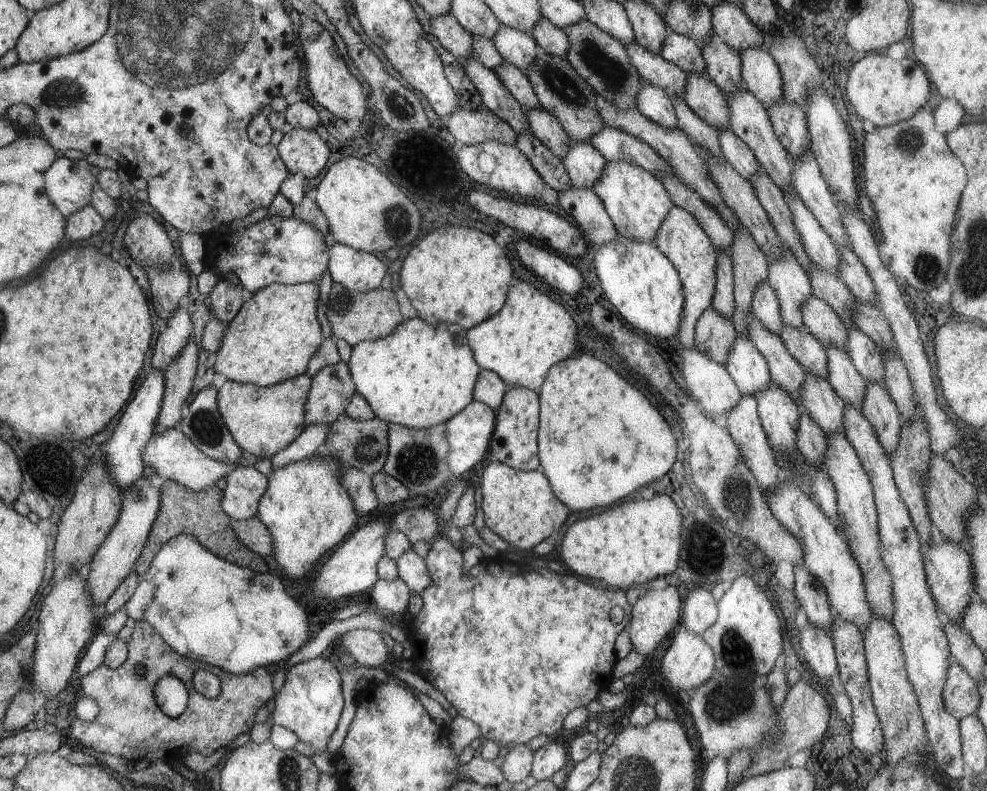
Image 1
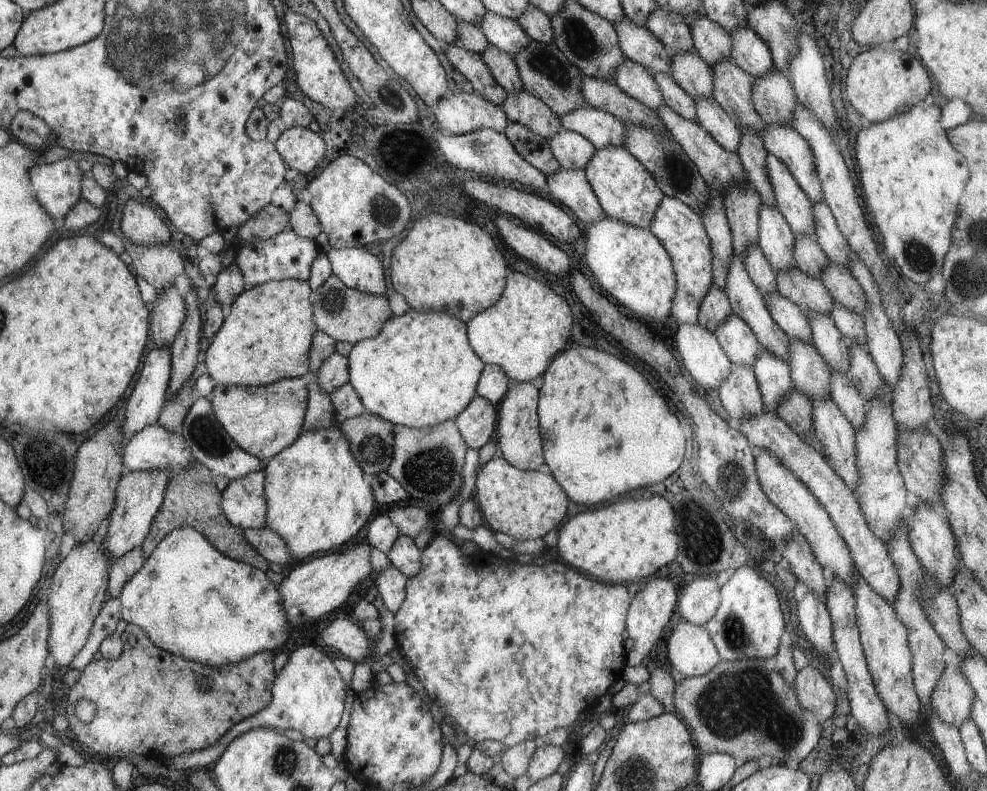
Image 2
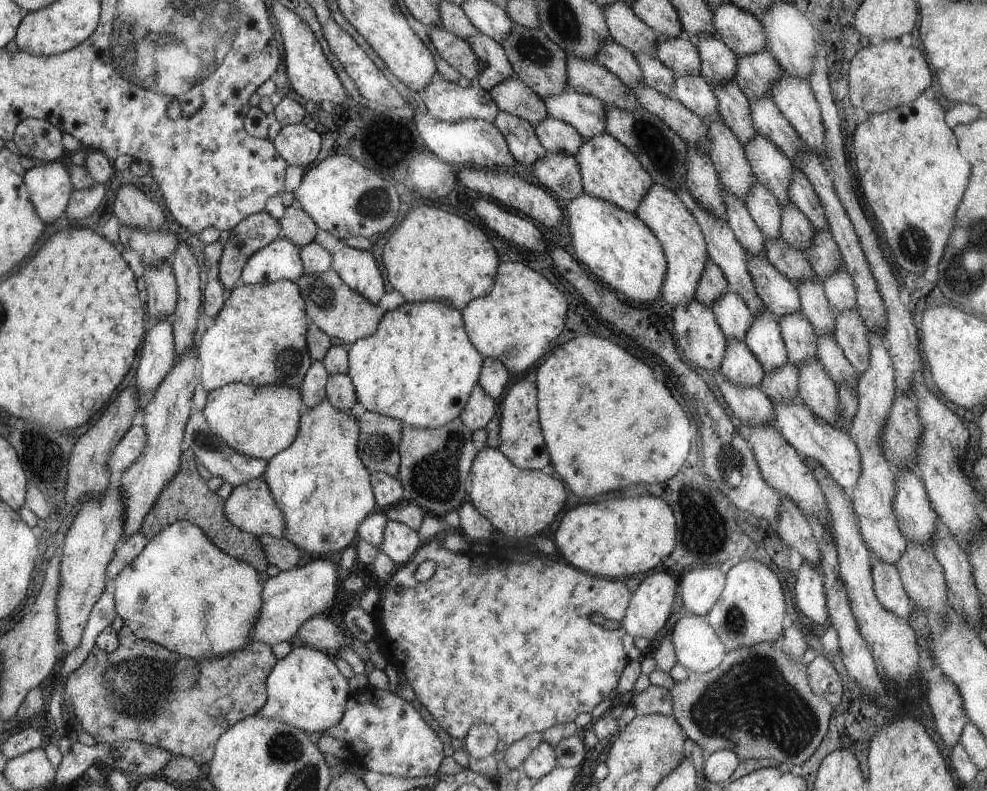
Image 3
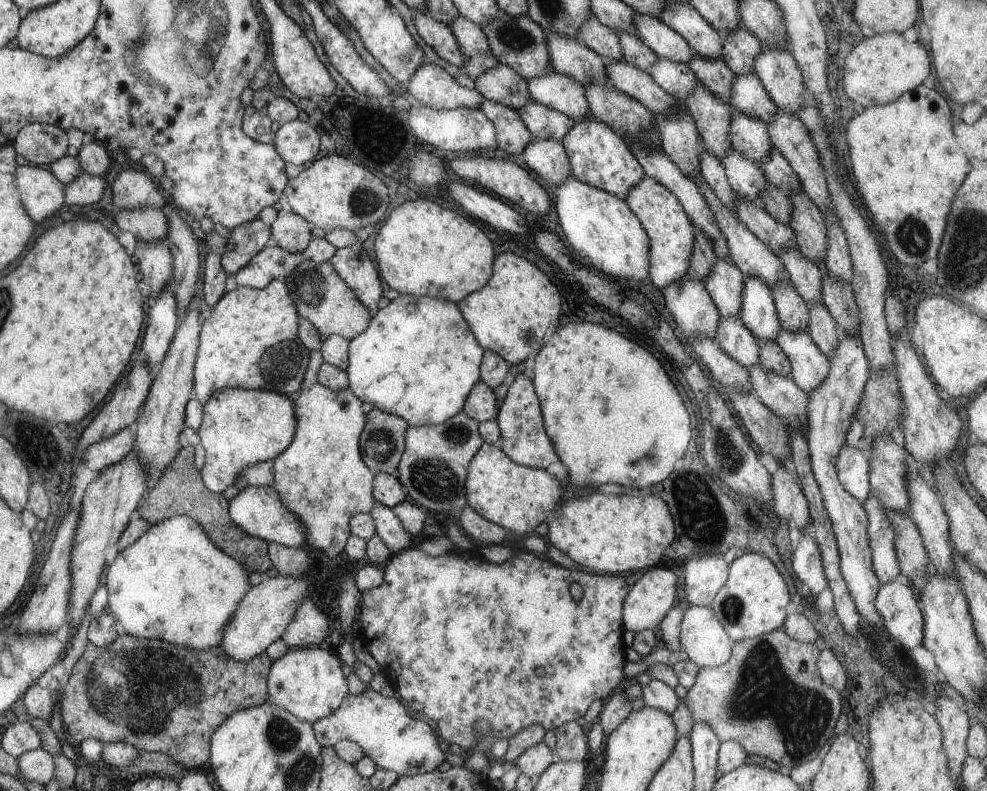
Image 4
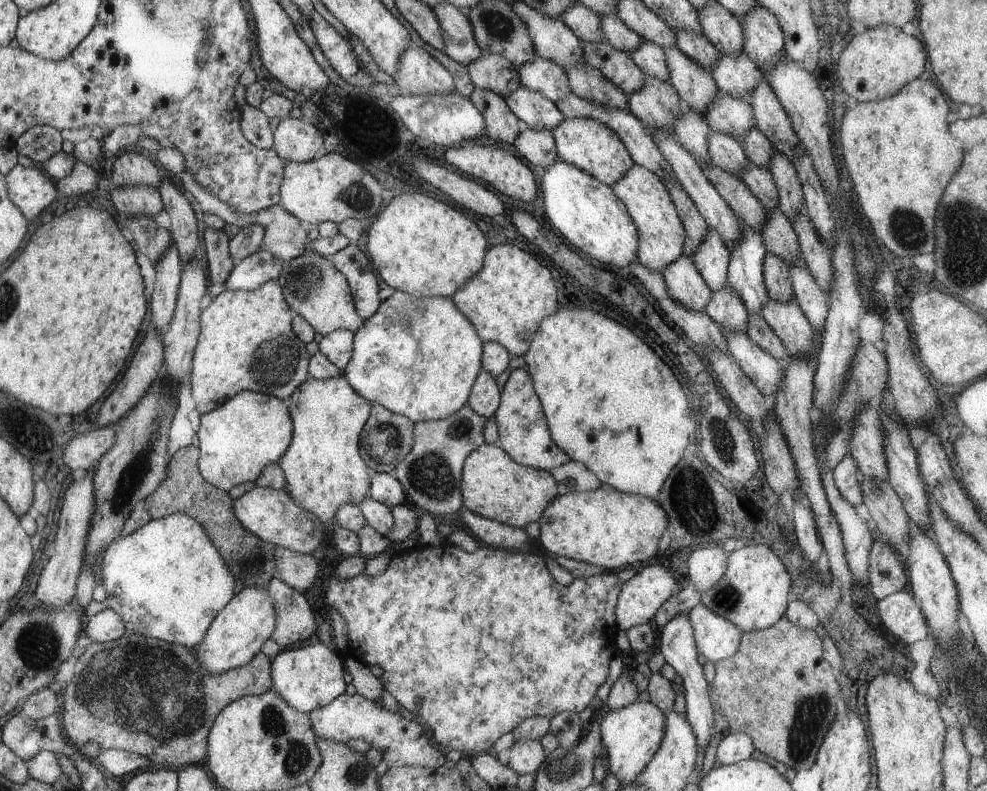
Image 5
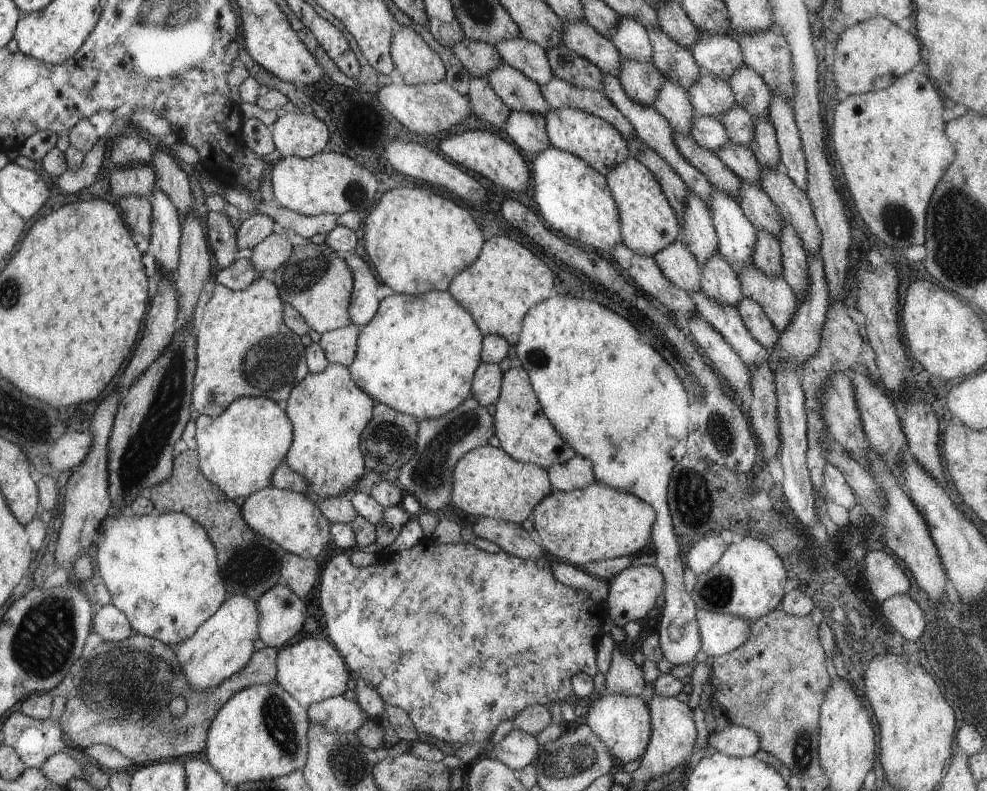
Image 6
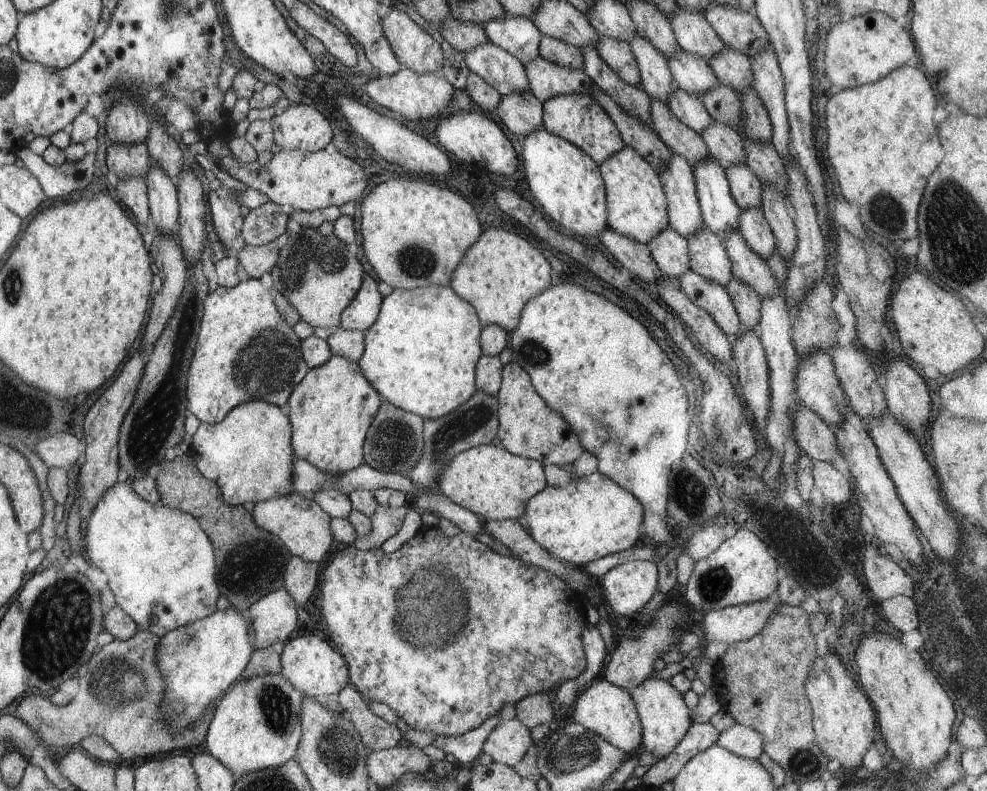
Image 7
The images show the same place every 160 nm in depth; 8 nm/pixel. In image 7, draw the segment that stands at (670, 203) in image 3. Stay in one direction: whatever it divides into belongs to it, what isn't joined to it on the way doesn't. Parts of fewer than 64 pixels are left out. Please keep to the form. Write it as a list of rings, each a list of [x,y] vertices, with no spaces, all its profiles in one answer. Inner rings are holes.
[[[624,147],[599,166],[607,198],[608,224],[618,234],[647,245],[669,227],[667,198],[657,170],[633,148]]]

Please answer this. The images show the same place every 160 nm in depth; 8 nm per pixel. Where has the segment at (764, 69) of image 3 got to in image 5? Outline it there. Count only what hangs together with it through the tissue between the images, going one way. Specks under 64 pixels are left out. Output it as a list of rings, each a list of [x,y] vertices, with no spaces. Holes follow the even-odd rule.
[[[718,1],[697,11],[704,36],[722,55],[735,57],[743,52],[745,34],[738,17]]]

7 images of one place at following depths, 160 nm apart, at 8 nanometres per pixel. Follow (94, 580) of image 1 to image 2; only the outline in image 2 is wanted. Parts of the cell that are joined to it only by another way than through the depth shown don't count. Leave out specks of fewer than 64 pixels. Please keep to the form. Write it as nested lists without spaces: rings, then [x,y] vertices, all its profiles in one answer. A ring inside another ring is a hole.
[[[140,470],[125,473],[118,482],[117,501],[114,502],[113,513],[111,513],[108,533],[101,543],[108,552],[110,559],[114,562],[123,558],[130,550],[141,546],[152,529],[154,518],[164,505],[164,497],[172,474],[166,470]]]

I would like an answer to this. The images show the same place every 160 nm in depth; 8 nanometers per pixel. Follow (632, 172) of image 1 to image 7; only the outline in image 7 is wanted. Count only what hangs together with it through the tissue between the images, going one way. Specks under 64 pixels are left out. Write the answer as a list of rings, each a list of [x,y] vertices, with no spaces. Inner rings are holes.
[[[558,95],[543,102],[543,128],[583,150],[600,166],[625,147],[614,121],[592,95]]]

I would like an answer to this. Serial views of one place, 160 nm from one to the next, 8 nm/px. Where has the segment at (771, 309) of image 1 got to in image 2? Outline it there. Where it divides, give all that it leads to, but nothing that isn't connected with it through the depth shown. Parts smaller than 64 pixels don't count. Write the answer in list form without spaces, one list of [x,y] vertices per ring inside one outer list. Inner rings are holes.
[[[758,244],[749,249],[743,263],[750,280],[759,289],[763,297],[768,294],[774,295],[777,292],[777,276],[767,263]]]

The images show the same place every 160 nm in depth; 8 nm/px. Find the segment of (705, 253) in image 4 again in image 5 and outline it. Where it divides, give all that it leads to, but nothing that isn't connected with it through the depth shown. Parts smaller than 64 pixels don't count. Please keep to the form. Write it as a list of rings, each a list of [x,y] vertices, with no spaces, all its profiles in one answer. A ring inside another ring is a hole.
[[[664,182],[670,196],[673,198],[679,217],[685,228],[686,238],[683,244],[683,254],[693,260],[693,254],[708,236],[709,226],[704,218],[702,218],[700,212],[698,212],[694,201],[678,182]]]

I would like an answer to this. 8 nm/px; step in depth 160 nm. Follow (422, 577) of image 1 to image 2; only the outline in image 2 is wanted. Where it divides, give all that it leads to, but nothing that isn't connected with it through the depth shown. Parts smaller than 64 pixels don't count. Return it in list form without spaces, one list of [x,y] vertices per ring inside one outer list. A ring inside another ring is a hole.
[[[402,532],[398,534],[398,540],[390,546],[386,556],[388,556],[391,566],[400,570],[407,578],[416,576],[423,568],[420,564],[421,550],[416,547],[414,539]]]

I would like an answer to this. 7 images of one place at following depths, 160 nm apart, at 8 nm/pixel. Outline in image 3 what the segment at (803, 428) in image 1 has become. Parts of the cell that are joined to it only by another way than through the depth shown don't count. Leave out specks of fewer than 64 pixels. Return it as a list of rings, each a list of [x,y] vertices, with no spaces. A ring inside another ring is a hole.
[[[786,362],[764,375],[759,388],[773,403],[789,403],[799,396],[799,368]]]

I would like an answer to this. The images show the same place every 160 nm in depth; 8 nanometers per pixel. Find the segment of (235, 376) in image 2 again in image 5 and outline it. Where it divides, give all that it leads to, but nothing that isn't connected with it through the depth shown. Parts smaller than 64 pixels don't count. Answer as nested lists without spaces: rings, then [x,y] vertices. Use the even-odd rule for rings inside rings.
[[[272,280],[268,281],[265,285],[262,285],[260,289],[256,289],[255,291],[244,289],[235,291],[224,290],[218,296],[213,298],[206,310],[202,311],[201,342],[194,353],[194,364],[191,378],[192,388],[190,388],[192,396],[196,401],[196,408],[201,413],[207,413],[208,411],[214,410],[219,404],[226,402],[229,398],[244,391],[254,391],[257,393],[274,395],[276,398],[288,399],[302,384],[304,384],[304,382],[306,382],[306,380],[308,380],[309,372],[306,372],[306,368],[308,368],[308,358],[312,358],[312,356],[308,356],[308,352],[306,352],[306,344],[302,342],[301,338],[298,338],[297,333],[293,330],[293,318],[296,314],[293,312],[292,308],[288,308],[288,302],[287,300],[284,300],[284,297],[285,296],[282,296],[282,286],[280,283]]]

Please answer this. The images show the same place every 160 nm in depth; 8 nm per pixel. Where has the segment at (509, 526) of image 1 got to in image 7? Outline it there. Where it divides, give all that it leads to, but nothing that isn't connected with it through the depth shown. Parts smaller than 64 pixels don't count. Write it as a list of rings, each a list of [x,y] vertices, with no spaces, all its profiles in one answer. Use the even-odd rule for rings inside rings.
[[[492,443],[478,445],[452,459],[439,476],[436,490],[487,521],[518,520],[525,513],[530,498],[547,487],[543,467],[541,462],[512,454]]]

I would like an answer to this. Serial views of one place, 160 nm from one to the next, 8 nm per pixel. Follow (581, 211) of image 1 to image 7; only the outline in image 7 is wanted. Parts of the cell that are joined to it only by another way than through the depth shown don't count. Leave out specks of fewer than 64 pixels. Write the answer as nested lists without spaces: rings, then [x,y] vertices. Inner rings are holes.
[[[520,91],[501,98],[496,114],[510,132],[526,138],[543,126],[543,103],[531,92]]]

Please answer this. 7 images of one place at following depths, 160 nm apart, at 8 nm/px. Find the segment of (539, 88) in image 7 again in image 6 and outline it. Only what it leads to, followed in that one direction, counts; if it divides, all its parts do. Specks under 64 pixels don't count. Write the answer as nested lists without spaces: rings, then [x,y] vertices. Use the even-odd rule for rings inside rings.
[[[556,76],[540,88],[552,109],[572,107],[587,112],[609,122],[627,141],[635,138],[635,130],[630,121],[609,98],[605,98],[604,93],[575,87]]]

